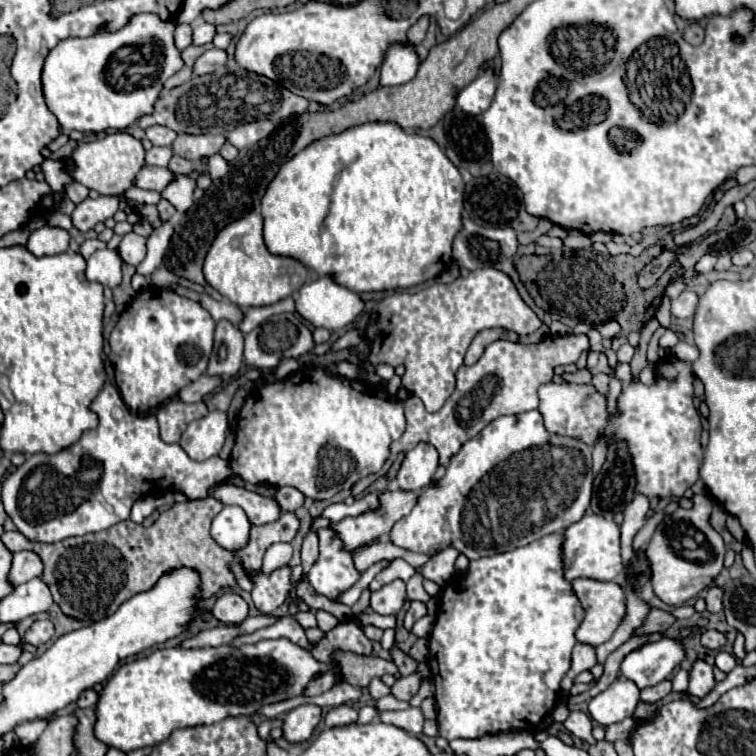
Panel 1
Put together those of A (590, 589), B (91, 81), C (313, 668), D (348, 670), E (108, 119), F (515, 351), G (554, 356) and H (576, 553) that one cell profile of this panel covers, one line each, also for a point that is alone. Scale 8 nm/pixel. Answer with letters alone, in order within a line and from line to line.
A
B E
C
D
F G
H

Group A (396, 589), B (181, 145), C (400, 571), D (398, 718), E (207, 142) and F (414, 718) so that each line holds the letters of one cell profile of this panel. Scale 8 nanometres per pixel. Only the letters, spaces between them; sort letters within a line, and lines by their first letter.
A
B E
C
D F

